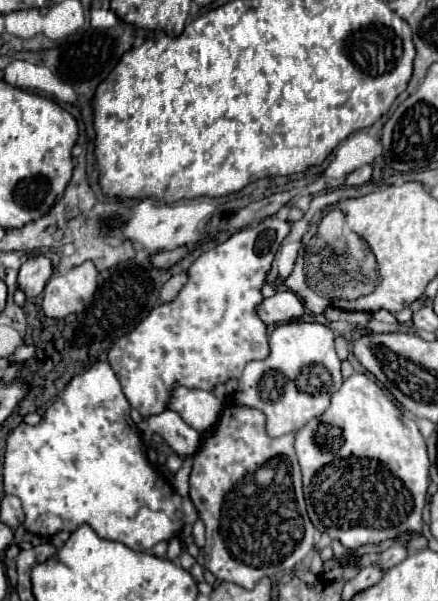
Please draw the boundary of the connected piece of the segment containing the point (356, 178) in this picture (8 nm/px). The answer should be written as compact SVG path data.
M364 165L364 167L360 167L360 169L356 169L356 171L352 171L352 173L348 175L346 185L350 185L350 187L364 185L364 183L370 181L370 175L372 175L372 167L370 167L370 165Z

